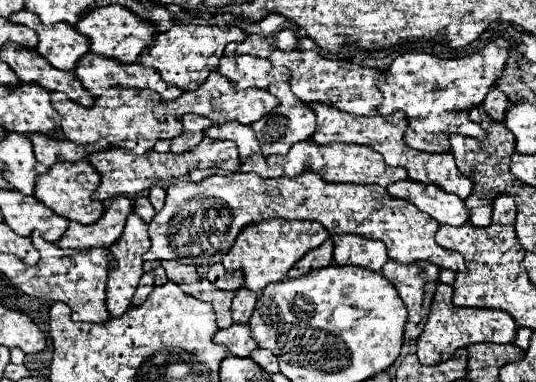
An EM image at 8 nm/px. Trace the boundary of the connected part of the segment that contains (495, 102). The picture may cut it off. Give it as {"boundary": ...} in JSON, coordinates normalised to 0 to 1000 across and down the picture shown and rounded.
{"boundary":[[[920,228],[909,254],[901,259],[901,270],[894,275],[897,291],[905,291],[920,317],[935,317],[942,306],[942,291],[946,291],[946,270],[950,259],[942,254],[938,238],[931,238],[927,228]]]}

